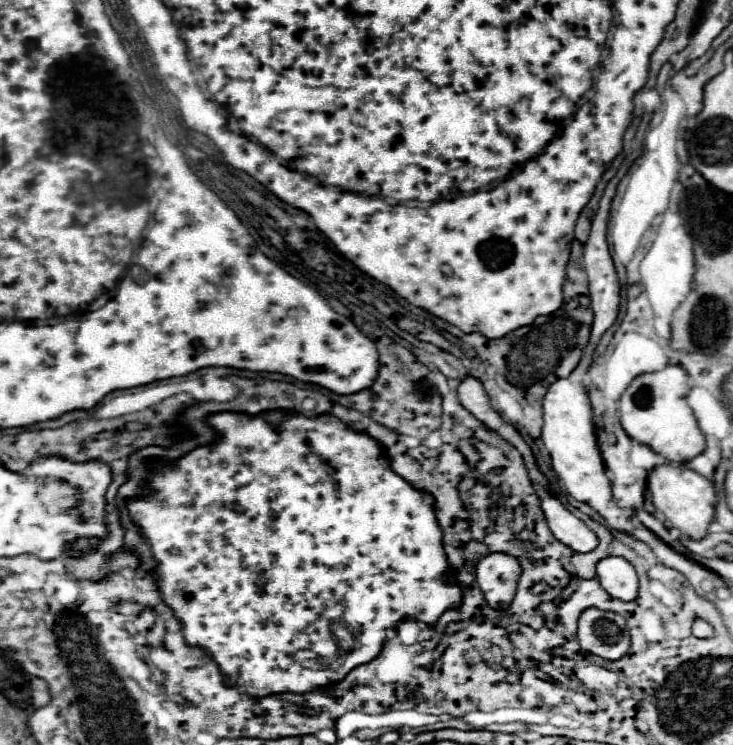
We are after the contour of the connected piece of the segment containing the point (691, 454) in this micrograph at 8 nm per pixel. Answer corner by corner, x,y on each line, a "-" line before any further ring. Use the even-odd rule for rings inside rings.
666,365
660,371
638,375
620,397
618,411
624,431
634,441
648,445
664,459
688,463
706,449
706,439
698,427
692,409
686,403
688,391
688,373
680,365

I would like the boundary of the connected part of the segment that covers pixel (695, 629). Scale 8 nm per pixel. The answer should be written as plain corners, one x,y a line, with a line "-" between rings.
694,619
694,623
692,623
692,633
696,635
696,637
710,637
712,635
712,625
710,623
706,623
704,619

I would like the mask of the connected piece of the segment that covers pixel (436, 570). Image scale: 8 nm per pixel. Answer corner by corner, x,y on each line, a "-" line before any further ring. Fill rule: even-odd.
268,411
256,417
244,413
216,413
210,415
208,423
220,433
220,439
210,447
194,449
170,465
158,465
148,481
156,493
146,499
130,499
128,511
132,521
142,527
142,533
152,545
152,553
158,559
156,575
162,597
184,623
182,633
186,643
204,647
220,665
228,685
234,685
252,697
266,697
284,691
308,693
312,689
326,687
344,679
346,673
354,667
372,661
382,651
382,643
388,639
390,629
394,629
400,621
418,619
426,625
434,625
446,609
460,605
462,587
442,581
442,575
448,571
448,559
442,547
442,531
434,515
432,495
414,489
410,483
398,477
390,469
386,455
372,437
350,429
334,415
320,415
310,419
290,411
-
334,625
346,627
354,639
354,647
342,657
342,665
338,669
330,669
328,663
332,657
338,657
-
302,649
310,649
318,655
318,667
302,667
298,661
294,661
294,653

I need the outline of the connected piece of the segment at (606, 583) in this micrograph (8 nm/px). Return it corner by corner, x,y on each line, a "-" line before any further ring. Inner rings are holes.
604,557
596,565
600,585
620,601
634,601
638,593
636,569
622,557

